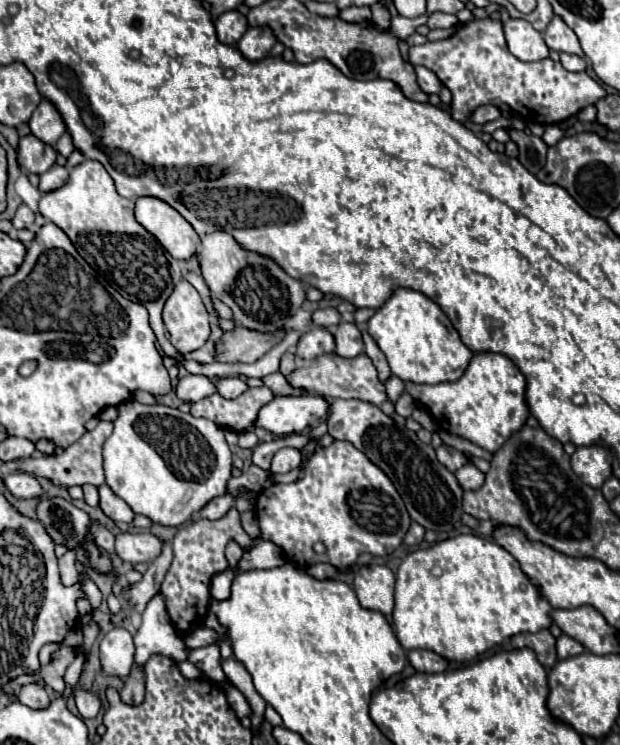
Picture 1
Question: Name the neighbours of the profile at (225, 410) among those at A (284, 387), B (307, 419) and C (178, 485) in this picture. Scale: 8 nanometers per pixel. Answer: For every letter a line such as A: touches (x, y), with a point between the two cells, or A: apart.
A: touches (270, 390)
B: touches (258, 410)
C: touches (206, 419)

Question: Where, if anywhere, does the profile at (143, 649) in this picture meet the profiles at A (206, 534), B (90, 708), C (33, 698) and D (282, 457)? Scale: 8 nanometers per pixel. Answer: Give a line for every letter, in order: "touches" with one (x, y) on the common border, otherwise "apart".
A: touches (169, 617)
B: apart
C: apart
D: apart

